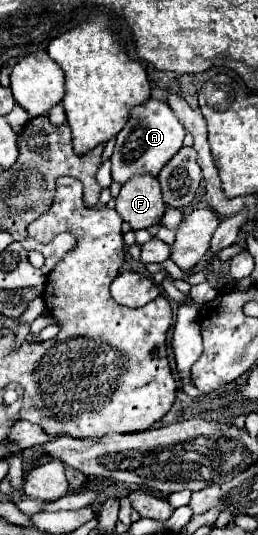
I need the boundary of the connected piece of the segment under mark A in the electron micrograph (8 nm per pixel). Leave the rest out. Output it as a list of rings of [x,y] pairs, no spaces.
[[[150,98],[144,104],[132,108],[130,120],[122,128],[122,132],[116,136],[114,154],[110,158],[114,182],[118,182],[122,186],[130,178],[140,176],[140,174],[158,176],[160,170],[166,166],[166,162],[172,160],[172,156],[182,148],[184,136],[186,136],[184,126],[174,116],[174,112],[168,108],[168,104]]]

